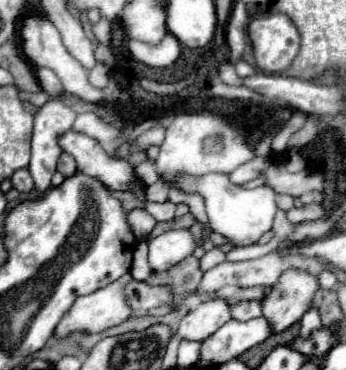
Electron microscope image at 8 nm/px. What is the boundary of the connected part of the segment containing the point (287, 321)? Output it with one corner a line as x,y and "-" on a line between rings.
289,268
289,272
281,274
281,280
271,286
269,296
261,300
263,316
271,322
275,332
301,320
313,302
313,288
319,288
319,282
315,276
309,276
309,272

